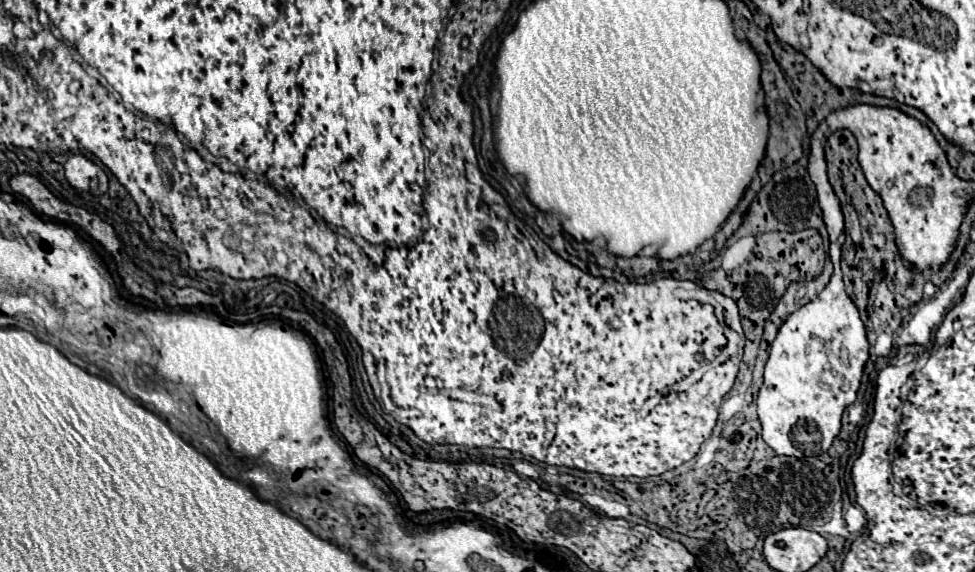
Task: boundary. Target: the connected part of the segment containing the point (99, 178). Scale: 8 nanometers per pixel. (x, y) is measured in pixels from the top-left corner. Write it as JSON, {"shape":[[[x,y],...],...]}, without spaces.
{"shape":[[[73,154],[67,158],[65,176],[67,176],[69,184],[77,190],[107,192],[107,174],[103,172],[101,166],[97,166],[83,154]]]}

